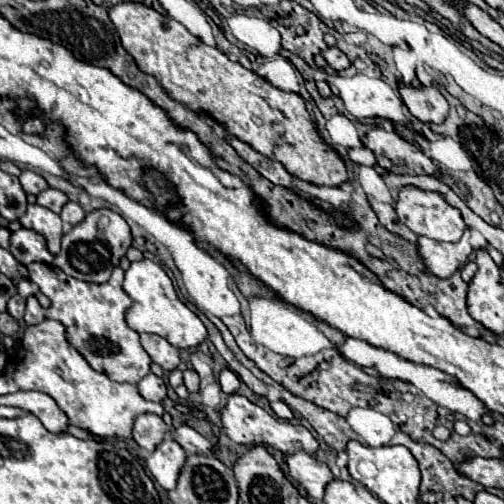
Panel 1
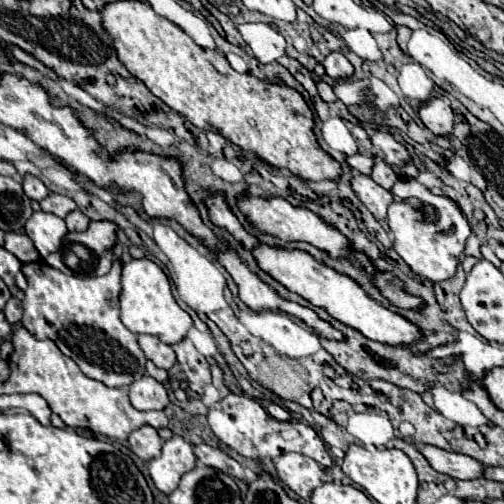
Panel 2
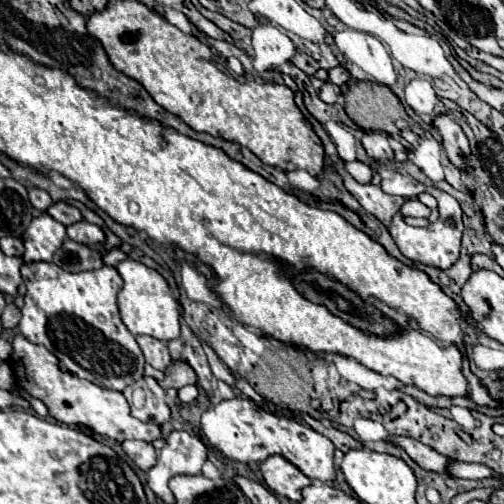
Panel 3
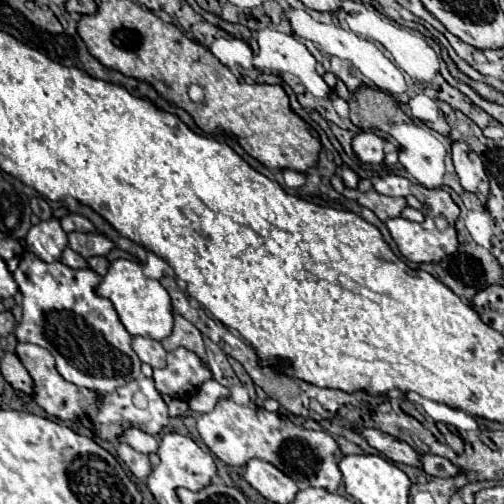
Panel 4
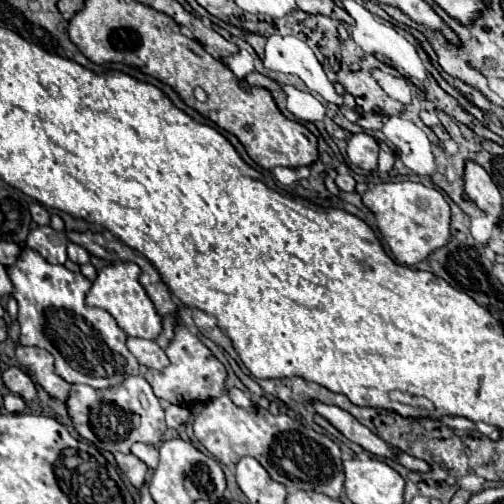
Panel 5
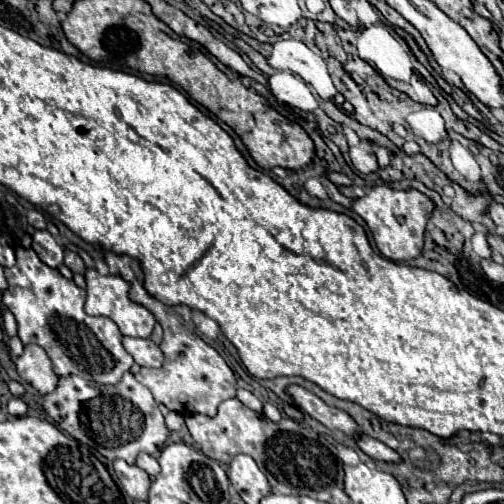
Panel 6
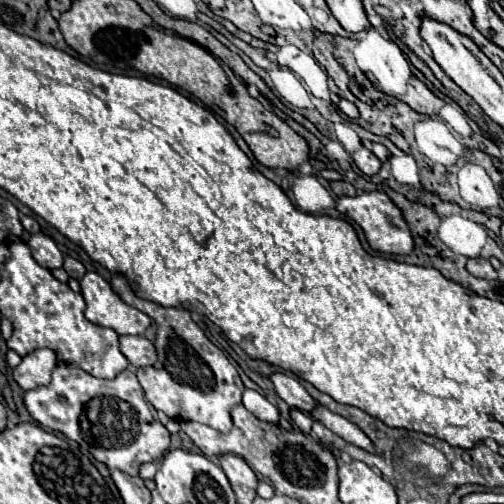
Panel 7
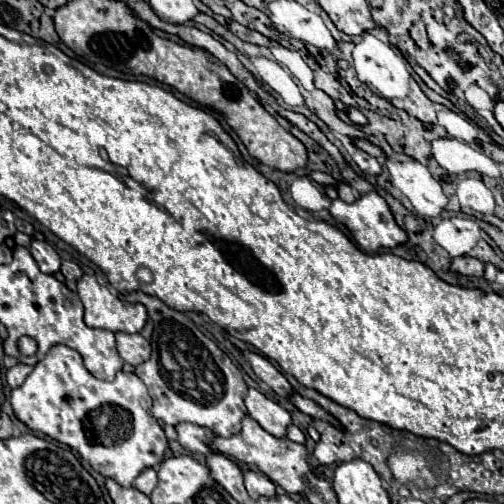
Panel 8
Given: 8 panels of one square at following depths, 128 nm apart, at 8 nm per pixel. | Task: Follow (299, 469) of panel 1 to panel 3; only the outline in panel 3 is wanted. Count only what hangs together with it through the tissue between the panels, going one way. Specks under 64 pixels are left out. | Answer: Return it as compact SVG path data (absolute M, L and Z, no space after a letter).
M270 456L260 464L260 472L264 476L266 486L280 494L286 496L294 502L302 500L302 488L310 486L312 480L304 476L296 466L292 466L288 460L282 456Z

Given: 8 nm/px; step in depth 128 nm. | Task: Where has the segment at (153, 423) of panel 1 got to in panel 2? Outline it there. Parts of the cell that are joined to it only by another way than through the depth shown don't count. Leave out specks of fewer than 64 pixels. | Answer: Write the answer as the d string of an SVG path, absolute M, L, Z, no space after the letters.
M144 426L144 428L136 430L136 432L132 432L130 438L128 438L128 442L130 442L130 450L138 458L142 458L144 462L160 456L162 440L158 436L158 430L154 430L152 426Z

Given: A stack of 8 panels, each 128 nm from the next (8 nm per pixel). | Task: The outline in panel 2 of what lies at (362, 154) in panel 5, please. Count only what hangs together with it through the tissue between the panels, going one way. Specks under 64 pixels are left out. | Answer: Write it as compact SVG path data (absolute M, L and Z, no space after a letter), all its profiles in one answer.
M376 130L376 134L370 138L372 140L372 152L376 158L382 158L390 166L402 166L404 162L410 160L408 150L394 140L390 132Z

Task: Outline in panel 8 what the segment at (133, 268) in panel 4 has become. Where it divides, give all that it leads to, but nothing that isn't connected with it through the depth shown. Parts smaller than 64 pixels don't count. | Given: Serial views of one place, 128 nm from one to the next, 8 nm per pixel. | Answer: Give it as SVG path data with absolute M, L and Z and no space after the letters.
M82 276L76 292L84 304L84 322L90 328L134 334L146 324L148 314L142 304L116 298L106 286L100 286L94 276Z

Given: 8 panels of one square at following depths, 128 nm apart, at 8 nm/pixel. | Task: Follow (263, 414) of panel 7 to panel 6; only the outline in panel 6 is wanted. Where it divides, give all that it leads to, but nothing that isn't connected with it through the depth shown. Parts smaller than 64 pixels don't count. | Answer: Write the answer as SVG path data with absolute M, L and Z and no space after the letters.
M238 390L238 400L244 404L244 406L248 406L250 410L256 410L256 412L262 412L262 400L258 400L256 398L256 394L252 394L252 392L248 392L248 390Z

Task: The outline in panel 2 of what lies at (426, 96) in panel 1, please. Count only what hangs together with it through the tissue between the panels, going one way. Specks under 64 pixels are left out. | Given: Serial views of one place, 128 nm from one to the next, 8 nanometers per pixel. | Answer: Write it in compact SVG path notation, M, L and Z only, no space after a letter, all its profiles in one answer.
M432 98L418 112L424 126L436 136L452 136L454 132L454 114L446 98Z

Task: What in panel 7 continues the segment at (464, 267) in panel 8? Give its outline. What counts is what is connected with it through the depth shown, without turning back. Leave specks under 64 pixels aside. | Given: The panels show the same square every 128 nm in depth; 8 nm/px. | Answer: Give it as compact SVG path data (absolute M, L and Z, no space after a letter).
M468 258L466 262L466 270L472 274L472 276L478 276L478 278L486 278L486 280L496 280L496 270L490 266L490 262L486 258Z

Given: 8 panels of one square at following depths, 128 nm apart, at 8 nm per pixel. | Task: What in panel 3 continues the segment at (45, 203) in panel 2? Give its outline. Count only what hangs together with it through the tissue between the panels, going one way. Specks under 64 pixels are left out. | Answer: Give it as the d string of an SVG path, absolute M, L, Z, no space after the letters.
M66 202L52 204L52 206L48 208L48 214L50 214L54 220L58 220L60 224L64 224L64 226L70 226L70 224L82 220L80 210L74 208L74 206L70 206L70 204L66 204Z

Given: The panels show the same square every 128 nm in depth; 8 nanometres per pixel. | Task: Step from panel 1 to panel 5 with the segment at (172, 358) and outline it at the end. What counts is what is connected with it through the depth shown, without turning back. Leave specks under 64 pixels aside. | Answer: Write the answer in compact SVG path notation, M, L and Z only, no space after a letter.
M128 338L126 342L128 350L136 356L136 360L148 368L164 368L168 364L166 352L154 342L154 340L142 340L142 338Z

